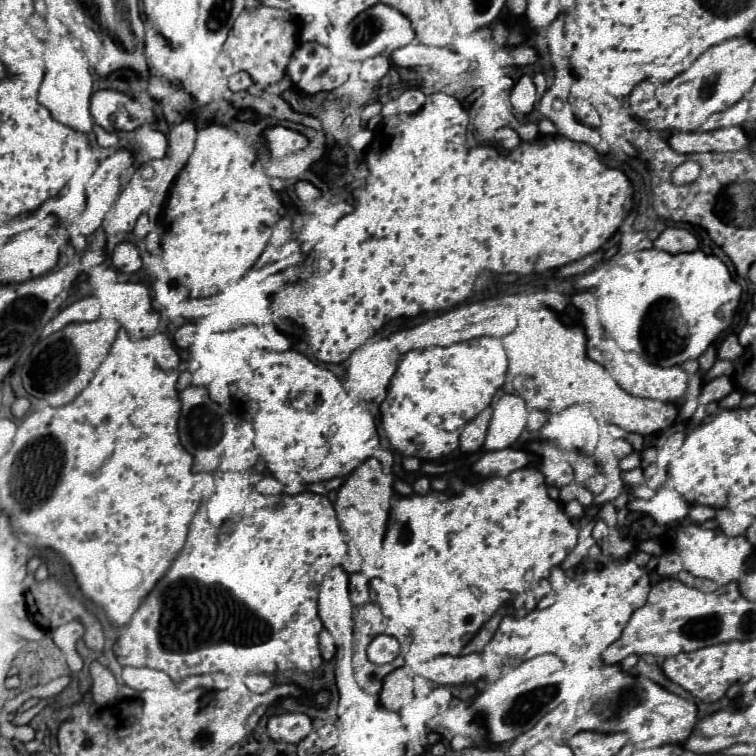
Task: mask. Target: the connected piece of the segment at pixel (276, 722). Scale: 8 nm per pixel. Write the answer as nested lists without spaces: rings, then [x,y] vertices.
[[[289,712],[273,718],[273,730],[275,730],[275,740],[285,740],[285,742],[299,742],[307,736],[311,730],[311,720],[305,714],[299,712]]]

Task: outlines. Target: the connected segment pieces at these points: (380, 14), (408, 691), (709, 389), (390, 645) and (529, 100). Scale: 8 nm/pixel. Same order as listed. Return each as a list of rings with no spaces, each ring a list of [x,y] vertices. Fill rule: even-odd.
[[[383,2],[371,6],[353,20],[355,26],[355,60],[377,54],[391,54],[413,42],[415,30],[411,22],[393,6]]]
[[[405,664],[383,678],[383,686],[379,690],[379,706],[401,712],[411,702],[413,702],[413,670],[411,666]]]
[[[719,376],[719,378],[715,378],[715,380],[711,380],[709,384],[703,386],[701,402],[707,404],[707,402],[713,402],[713,400],[721,400],[734,389],[735,384],[729,376]]]
[[[381,634],[381,636],[377,636],[369,644],[367,654],[369,654],[371,662],[375,662],[375,664],[387,664],[387,662],[391,662],[399,654],[399,642],[393,636]]]
[[[523,74],[513,90],[511,90],[511,106],[515,108],[515,112],[521,112],[521,114],[527,114],[533,110],[537,102],[537,94],[535,94],[535,84],[531,80],[529,74]]]

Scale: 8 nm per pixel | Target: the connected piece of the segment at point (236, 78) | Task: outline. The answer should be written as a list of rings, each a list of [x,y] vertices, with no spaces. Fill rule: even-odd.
[[[237,72],[229,78],[229,90],[231,92],[239,92],[239,90],[247,90],[251,86],[251,78],[245,72]]]

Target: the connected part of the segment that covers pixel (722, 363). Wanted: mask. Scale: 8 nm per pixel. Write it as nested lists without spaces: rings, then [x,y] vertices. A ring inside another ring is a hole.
[[[717,360],[711,370],[703,372],[701,382],[705,384],[705,382],[709,382],[711,378],[715,378],[715,376],[719,376],[719,374],[731,374],[731,372],[733,372],[733,362],[731,362],[731,360]]]

